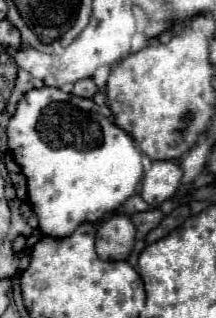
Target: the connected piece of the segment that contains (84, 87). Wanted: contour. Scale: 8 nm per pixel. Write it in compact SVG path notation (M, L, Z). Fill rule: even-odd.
M85 78L85 80L79 80L73 88L73 94L75 96L81 96L81 98L93 98L95 94L99 92L97 84L91 80L91 78Z

